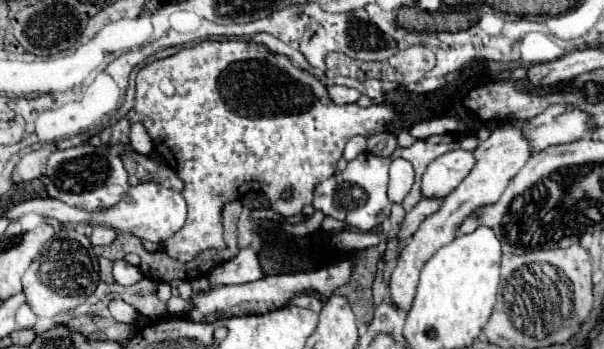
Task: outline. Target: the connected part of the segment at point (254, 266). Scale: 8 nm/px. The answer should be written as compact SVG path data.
M247 246L237 254L237 258L213 268L207 278L211 280L211 284L219 286L219 284L255 282L255 280L261 280L263 276L265 274L259 262L259 254L251 246Z

